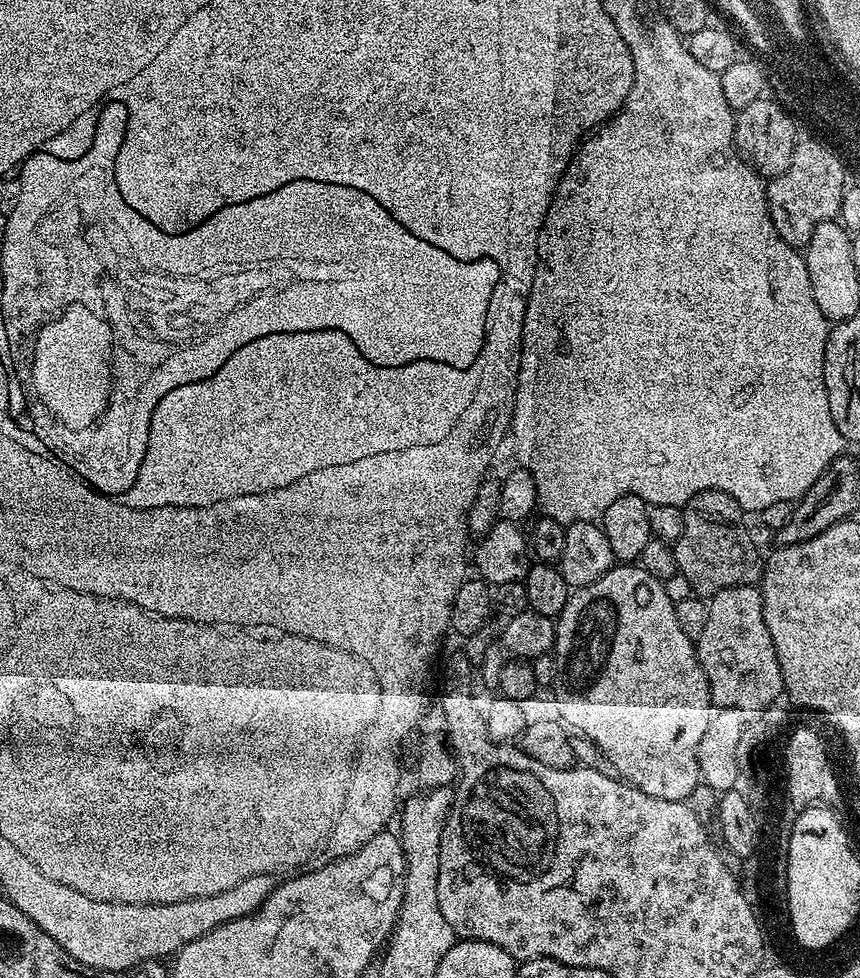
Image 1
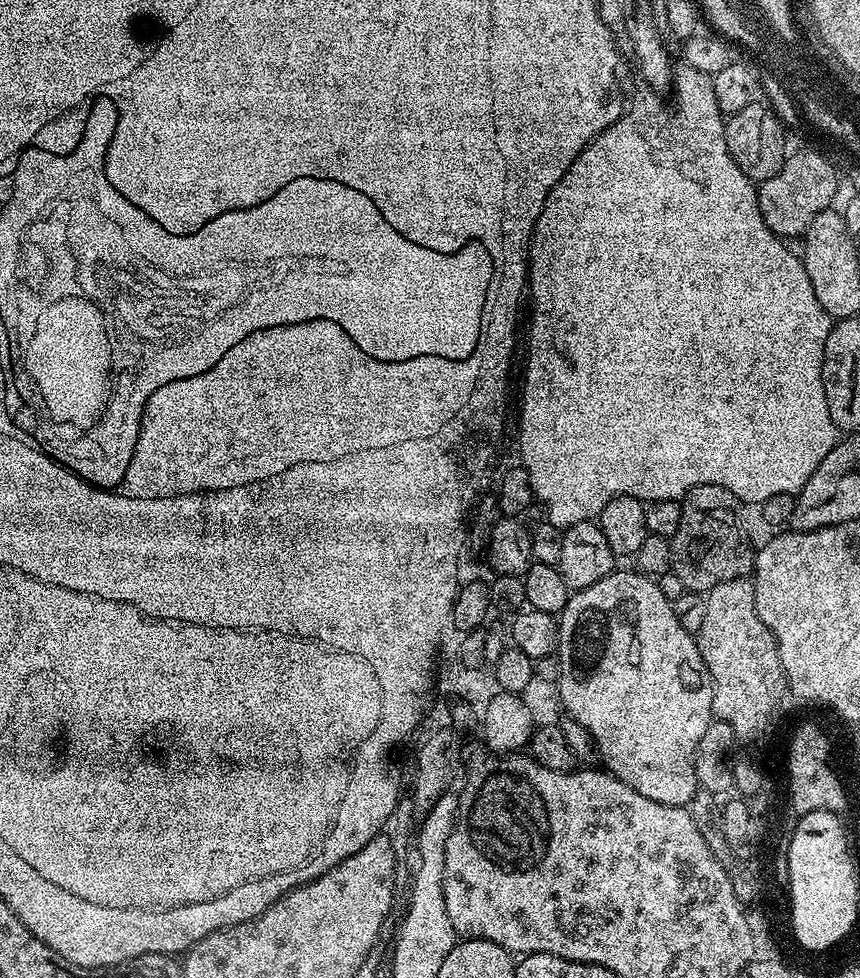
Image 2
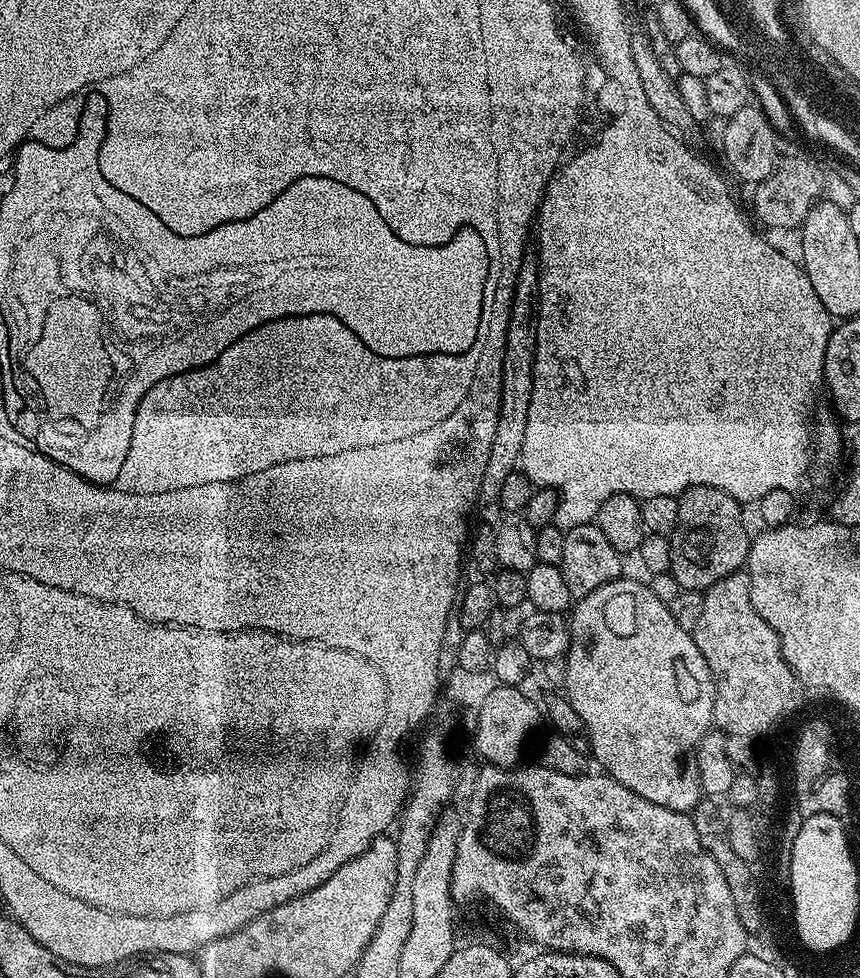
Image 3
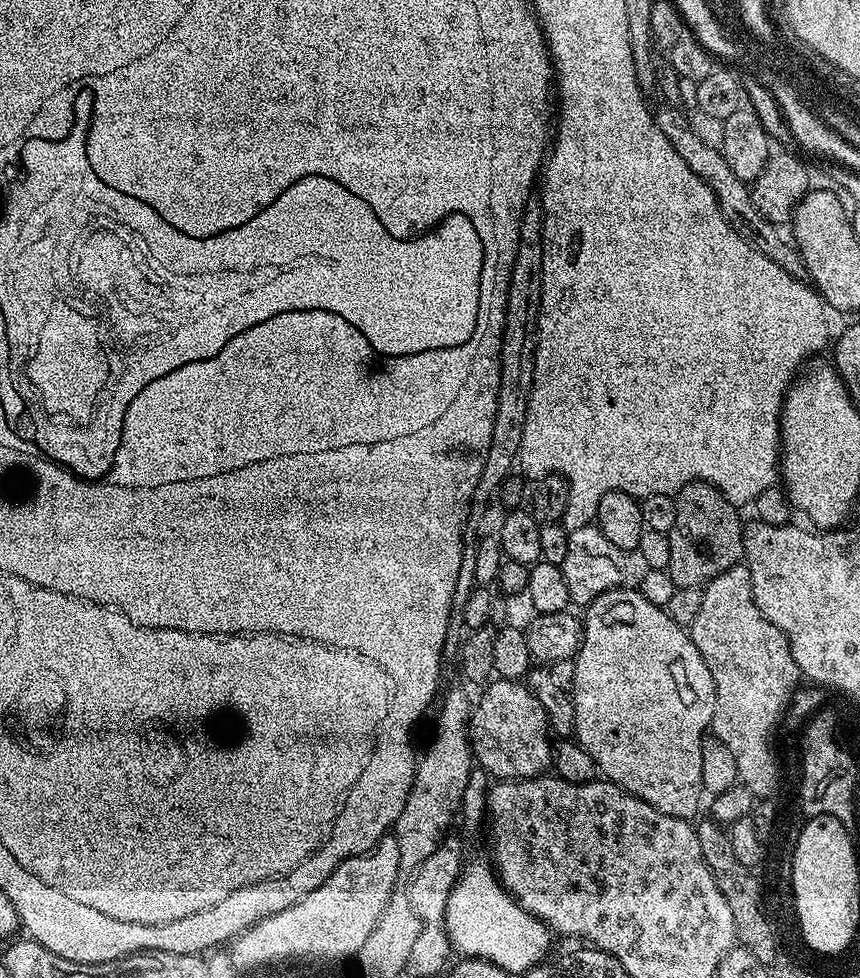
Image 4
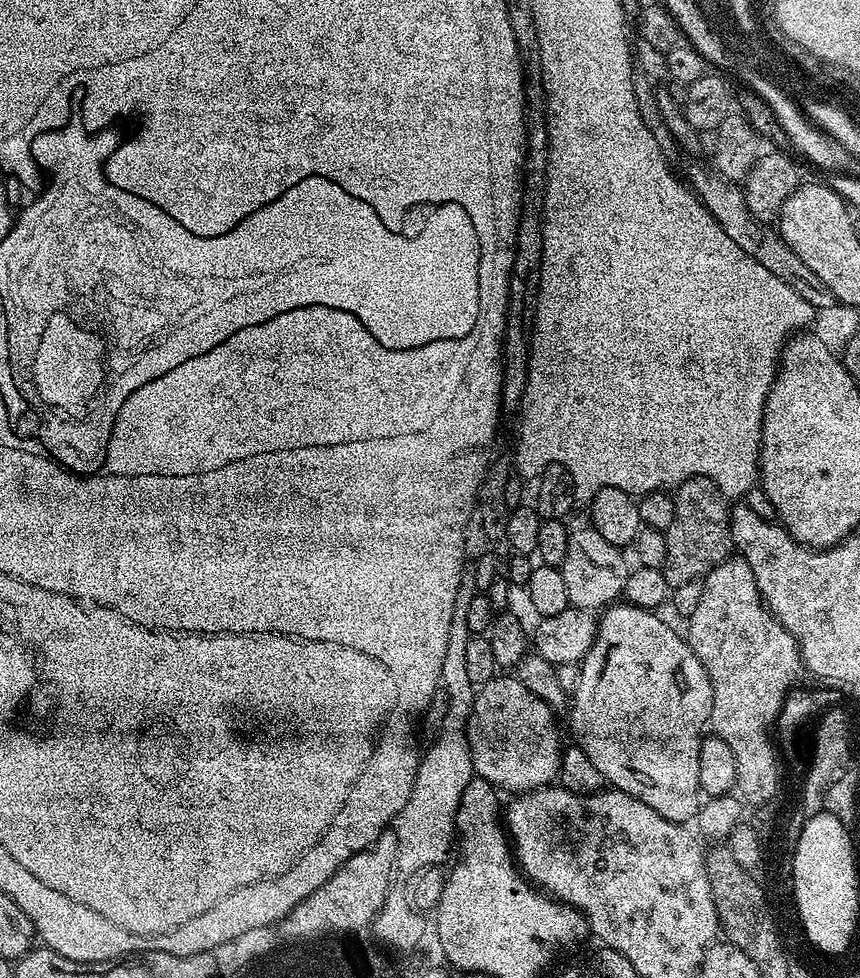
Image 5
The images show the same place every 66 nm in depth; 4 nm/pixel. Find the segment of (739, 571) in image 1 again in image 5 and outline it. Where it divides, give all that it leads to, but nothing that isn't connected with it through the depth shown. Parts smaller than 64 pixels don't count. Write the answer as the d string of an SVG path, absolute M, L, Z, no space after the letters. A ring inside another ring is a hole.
M695 476L675 489L674 522L670 522L664 532L666 558L662 571L669 589L686 582L703 581L707 572L733 555L732 535L728 525L729 511L729 497L724 496L710 478Z

